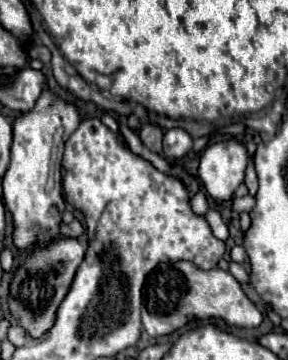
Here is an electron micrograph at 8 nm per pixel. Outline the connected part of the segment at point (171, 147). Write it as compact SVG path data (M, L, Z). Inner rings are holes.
M171 128L163 136L163 156L165 158L181 158L193 146L193 138L183 128Z

